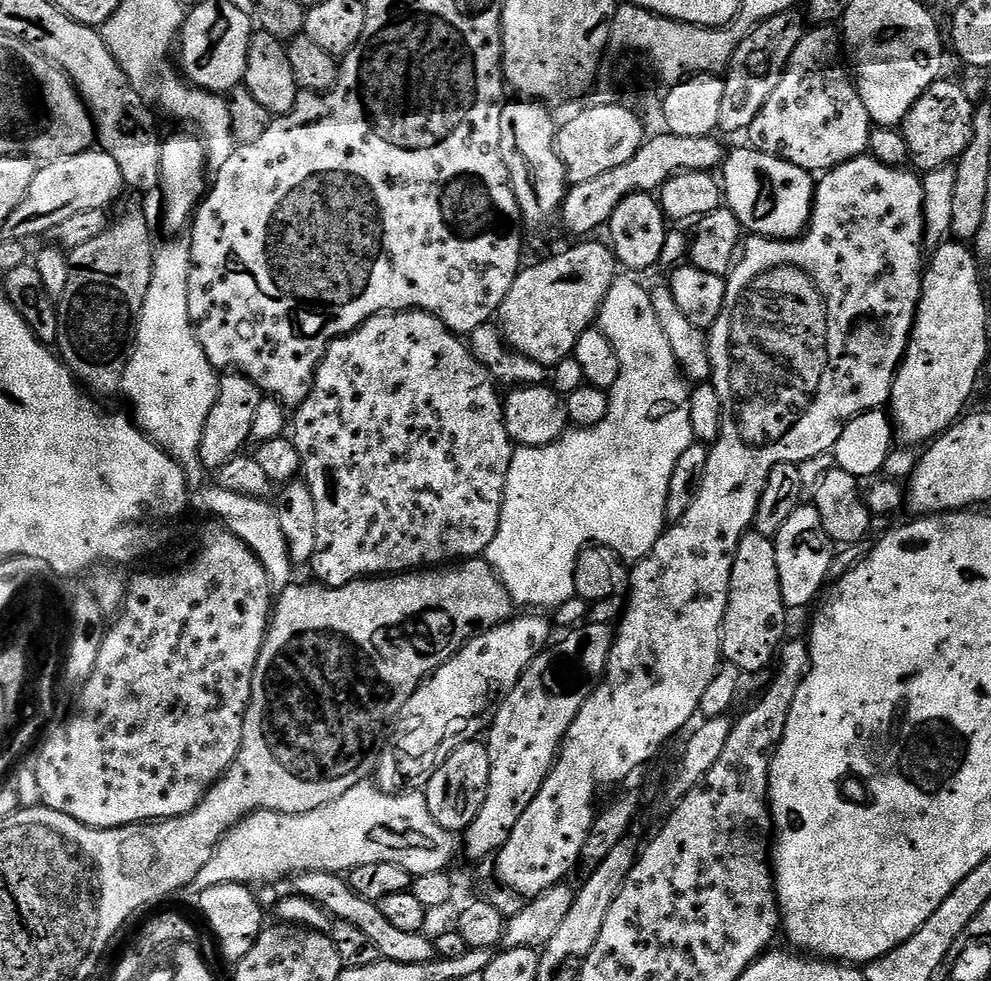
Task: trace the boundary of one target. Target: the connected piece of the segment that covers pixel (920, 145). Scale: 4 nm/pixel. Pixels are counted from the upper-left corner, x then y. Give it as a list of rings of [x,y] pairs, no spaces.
[[[947,78],[933,82],[924,91],[922,98],[910,106],[902,125],[911,167],[923,174],[955,165],[960,155],[970,146],[975,113],[974,103],[962,85]]]

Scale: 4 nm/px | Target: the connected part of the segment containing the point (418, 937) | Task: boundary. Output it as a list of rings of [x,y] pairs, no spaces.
[[[299,872],[291,877],[290,884],[295,895],[304,897],[311,904],[317,904],[329,917],[350,922],[350,926],[358,926],[358,930],[362,930],[362,934],[369,936],[370,942],[378,946],[383,959],[403,964],[429,964],[437,959],[435,943],[431,939],[427,940],[424,932],[398,930],[391,922],[386,922],[386,918],[382,918],[379,903],[358,895],[343,875],[335,872]]]

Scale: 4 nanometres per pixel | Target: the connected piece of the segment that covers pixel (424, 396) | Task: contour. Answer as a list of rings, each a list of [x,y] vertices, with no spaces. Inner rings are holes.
[[[419,310],[381,312],[380,315],[372,316],[368,319],[361,328],[355,328],[349,336],[341,336],[339,340],[335,340],[326,350],[326,354],[321,358],[320,364],[316,368],[316,376],[312,379],[312,389],[306,398],[306,402],[300,404],[299,408],[295,409],[294,415],[291,417],[290,439],[298,450],[302,479],[304,483],[307,484],[310,494],[314,494],[314,518],[318,526],[318,542],[314,546],[310,571],[316,575],[313,577],[315,577],[319,583],[323,584],[324,587],[341,588],[342,586],[352,583],[353,580],[361,578],[380,578],[385,574],[407,574],[413,570],[428,570],[433,566],[444,566],[449,562],[463,562],[473,558],[480,558],[487,553],[490,542],[494,542],[494,538],[498,534],[498,526],[500,525],[500,515],[502,514],[502,506],[504,505],[504,491],[506,490],[506,478],[510,470],[514,445],[506,434],[504,406],[501,393],[496,393],[496,391],[498,391],[496,381],[493,380],[492,375],[472,357],[471,347],[469,347],[465,341],[463,344],[460,340],[463,339],[461,339],[457,333],[450,331],[439,318],[429,315],[428,312],[421,312]]]

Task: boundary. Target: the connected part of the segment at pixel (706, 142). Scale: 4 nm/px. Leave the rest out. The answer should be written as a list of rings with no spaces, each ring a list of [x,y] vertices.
[[[664,130],[661,136],[649,135],[644,145],[622,166],[614,166],[614,170],[606,170],[606,174],[598,174],[598,178],[590,178],[590,182],[572,184],[568,196],[564,199],[562,217],[564,224],[576,235],[584,238],[587,232],[596,232],[605,227],[608,219],[618,210],[618,204],[635,192],[649,194],[659,193],[668,180],[684,172],[707,172],[719,169],[723,165],[726,148],[712,136],[702,138],[682,138],[678,134]]]

